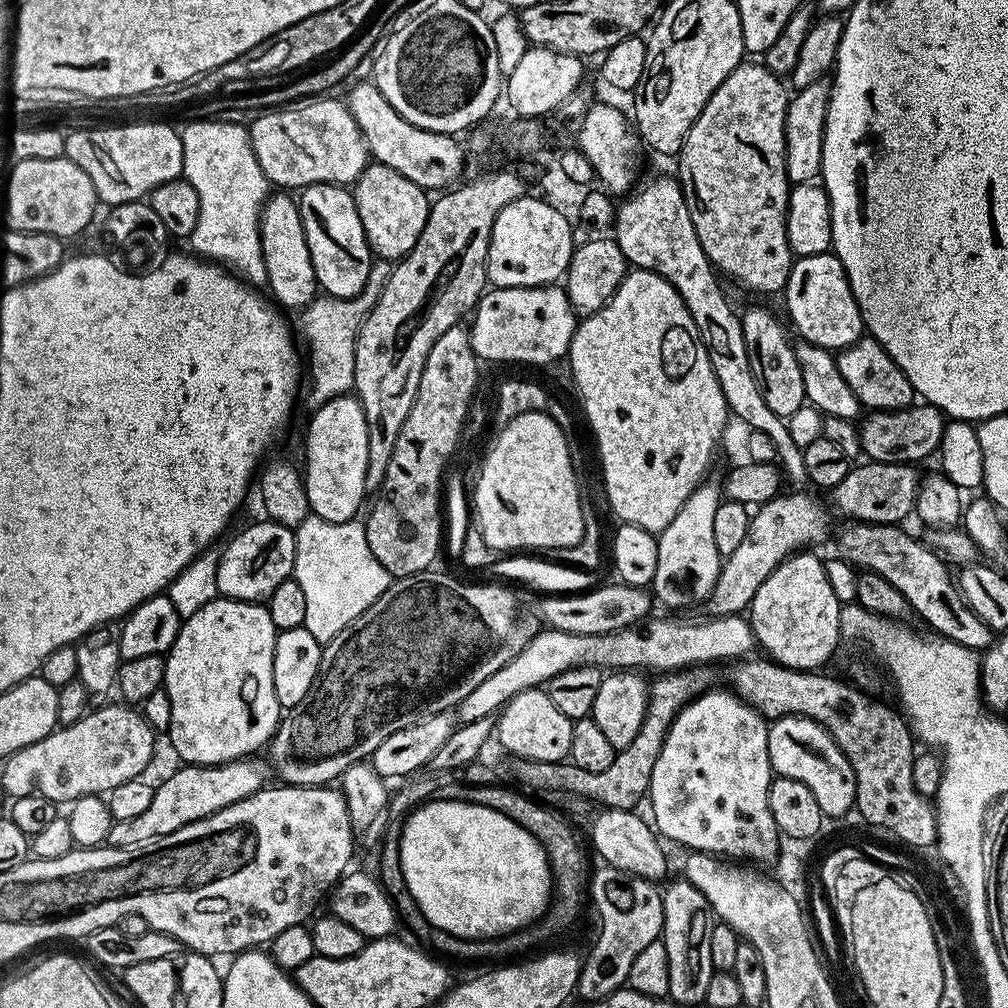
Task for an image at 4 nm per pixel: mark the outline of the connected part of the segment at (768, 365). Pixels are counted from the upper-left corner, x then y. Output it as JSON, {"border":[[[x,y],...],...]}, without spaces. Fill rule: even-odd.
{"border":[[[752,308],[748,313],[745,311],[740,325],[742,326],[742,334],[746,338],[746,354],[750,358],[754,378],[762,390],[762,398],[766,398],[766,406],[770,406],[770,410],[774,410],[774,414],[785,418],[791,416],[799,407],[806,404],[804,387],[802,386],[802,370],[796,361],[796,349],[793,343],[788,342],[788,336],[784,333],[783,326],[764,308]]]}

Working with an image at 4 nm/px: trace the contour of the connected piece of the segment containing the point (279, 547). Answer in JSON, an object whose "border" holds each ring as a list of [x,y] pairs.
{"border":[[[261,518],[257,524],[244,528],[224,548],[224,553],[219,553],[216,562],[216,590],[223,599],[241,600],[247,604],[266,602],[293,575],[295,570],[295,544],[296,534],[293,529],[280,525],[278,522]]]}

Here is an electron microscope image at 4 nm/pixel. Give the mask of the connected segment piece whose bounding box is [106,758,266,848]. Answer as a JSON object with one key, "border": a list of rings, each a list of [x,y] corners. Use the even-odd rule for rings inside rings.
{"border":[[[256,758],[232,760],[228,764],[201,766],[189,764],[180,766],[173,776],[168,776],[159,785],[155,785],[152,801],[147,810],[135,818],[122,818],[110,826],[107,843],[113,848],[133,848],[159,836],[172,834],[190,822],[196,822],[230,806],[239,800],[245,800],[265,787],[264,768]]]}

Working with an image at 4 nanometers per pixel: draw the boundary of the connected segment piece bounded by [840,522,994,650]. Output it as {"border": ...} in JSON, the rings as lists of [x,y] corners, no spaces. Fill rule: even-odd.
{"border":[[[852,522],[840,532],[840,548],[845,557],[851,558],[861,569],[877,572],[886,580],[892,588],[897,588],[904,595],[905,605],[913,608],[926,623],[929,624],[933,633],[945,636],[947,640],[958,642],[967,648],[987,650],[994,643],[994,630],[987,620],[972,607],[966,599],[953,569],[927,543],[915,540],[908,533],[903,532],[902,527],[890,524],[870,524],[867,522]]]}

